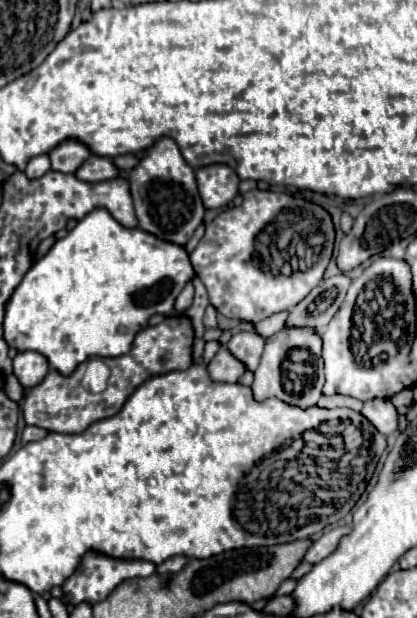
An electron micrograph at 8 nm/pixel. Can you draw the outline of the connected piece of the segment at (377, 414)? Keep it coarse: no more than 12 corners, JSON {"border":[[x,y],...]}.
{"border":[[389,399],[365,401],[361,413],[387,437],[399,429]]}

